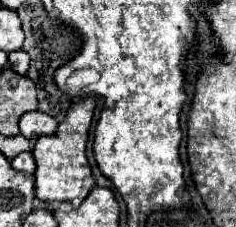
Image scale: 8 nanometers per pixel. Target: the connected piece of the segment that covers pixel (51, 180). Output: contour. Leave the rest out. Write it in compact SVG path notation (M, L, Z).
M84 98L76 106L70 108L66 114L66 120L58 126L54 136L42 136L38 138L32 156L36 160L36 172L34 172L34 188L36 198L42 202L72 202L78 206L82 200L90 194L94 188L94 178L86 160L86 142L88 142L88 130L94 114L94 98Z

